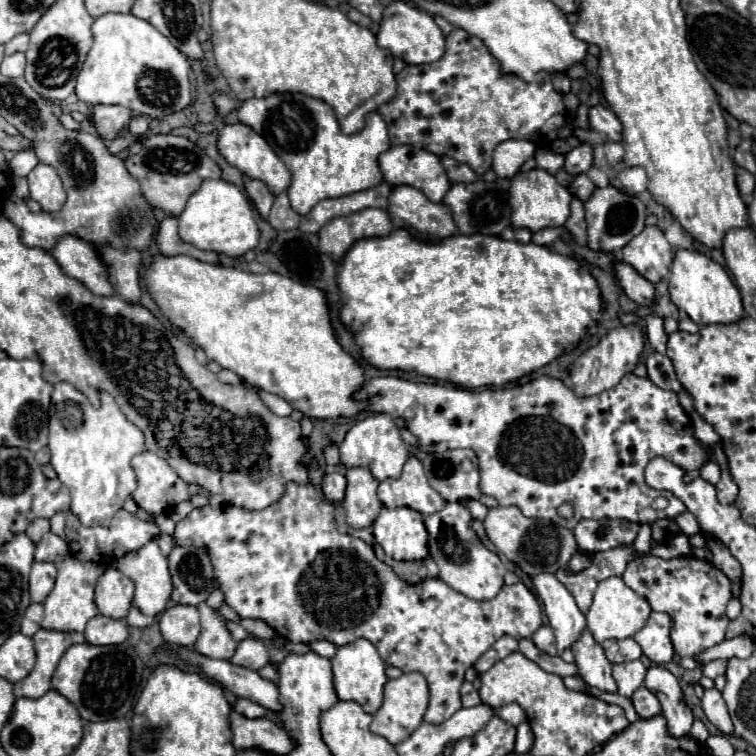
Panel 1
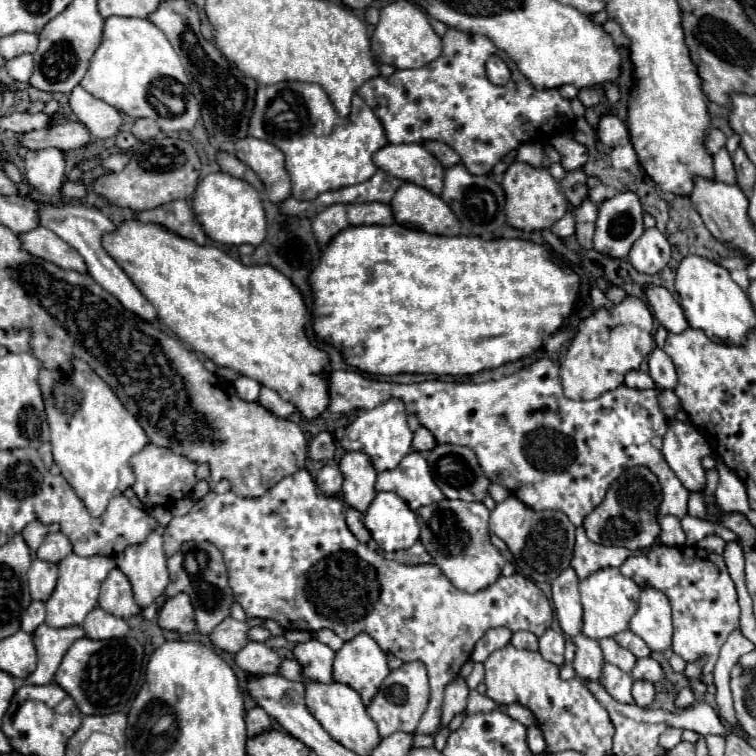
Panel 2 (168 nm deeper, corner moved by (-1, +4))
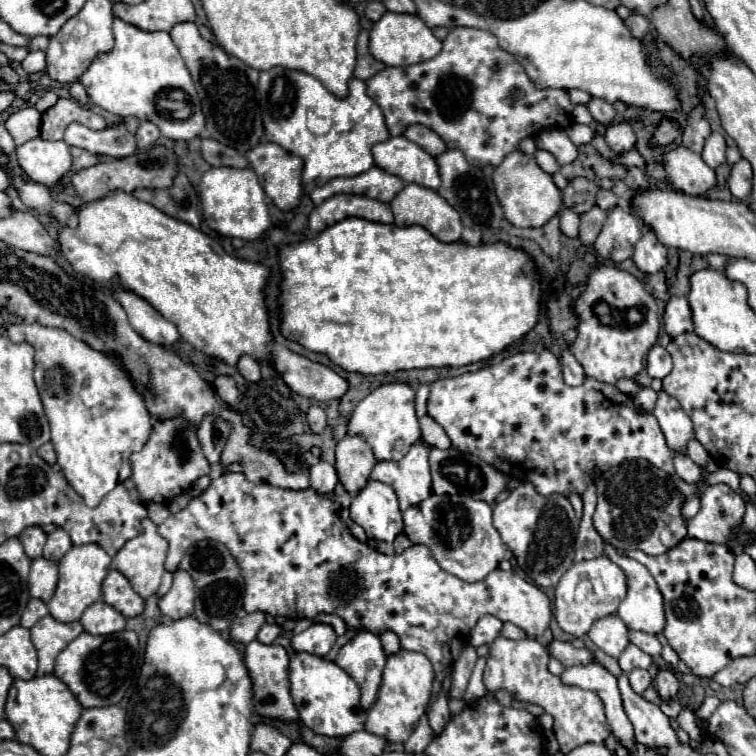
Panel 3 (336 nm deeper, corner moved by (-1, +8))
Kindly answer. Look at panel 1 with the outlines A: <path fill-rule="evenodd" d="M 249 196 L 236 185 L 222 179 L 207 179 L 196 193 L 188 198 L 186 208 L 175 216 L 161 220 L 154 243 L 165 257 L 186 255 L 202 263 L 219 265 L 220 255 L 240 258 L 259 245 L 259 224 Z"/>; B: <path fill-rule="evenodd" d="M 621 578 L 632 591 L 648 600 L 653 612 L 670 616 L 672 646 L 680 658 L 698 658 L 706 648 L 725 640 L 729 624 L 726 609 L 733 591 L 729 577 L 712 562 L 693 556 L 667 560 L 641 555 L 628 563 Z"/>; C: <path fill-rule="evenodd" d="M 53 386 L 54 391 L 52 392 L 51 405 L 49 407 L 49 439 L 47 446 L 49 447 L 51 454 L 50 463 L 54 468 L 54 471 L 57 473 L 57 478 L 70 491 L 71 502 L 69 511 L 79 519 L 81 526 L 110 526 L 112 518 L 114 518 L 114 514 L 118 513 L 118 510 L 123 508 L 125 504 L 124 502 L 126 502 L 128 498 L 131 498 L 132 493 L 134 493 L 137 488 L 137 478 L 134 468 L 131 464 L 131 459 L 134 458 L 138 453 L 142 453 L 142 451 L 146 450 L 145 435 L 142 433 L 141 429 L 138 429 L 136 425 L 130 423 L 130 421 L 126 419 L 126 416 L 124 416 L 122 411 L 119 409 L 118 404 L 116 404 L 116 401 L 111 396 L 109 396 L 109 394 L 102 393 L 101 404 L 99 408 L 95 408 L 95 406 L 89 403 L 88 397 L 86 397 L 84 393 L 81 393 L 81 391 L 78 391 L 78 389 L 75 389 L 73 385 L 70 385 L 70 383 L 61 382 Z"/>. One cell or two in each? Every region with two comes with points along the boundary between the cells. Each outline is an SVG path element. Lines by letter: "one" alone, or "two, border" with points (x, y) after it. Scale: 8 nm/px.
A: two, border (177, 218), (177, 230), (183, 240), (206, 251), (213, 250), (219, 255)
B: one
C: one

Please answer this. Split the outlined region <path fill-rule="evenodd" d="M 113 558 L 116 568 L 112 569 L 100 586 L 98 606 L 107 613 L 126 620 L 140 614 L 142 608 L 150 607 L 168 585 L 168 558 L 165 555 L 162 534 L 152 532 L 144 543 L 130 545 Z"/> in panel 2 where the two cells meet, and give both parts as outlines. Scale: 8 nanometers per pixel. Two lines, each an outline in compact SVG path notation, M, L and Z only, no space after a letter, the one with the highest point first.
M152 532L144 543L130 545L113 558L129 579L139 607L150 607L165 592L169 570L162 534Z
M116 568L112 569L100 586L98 606L107 613L125 620L142 611L142 607L135 601L129 579Z

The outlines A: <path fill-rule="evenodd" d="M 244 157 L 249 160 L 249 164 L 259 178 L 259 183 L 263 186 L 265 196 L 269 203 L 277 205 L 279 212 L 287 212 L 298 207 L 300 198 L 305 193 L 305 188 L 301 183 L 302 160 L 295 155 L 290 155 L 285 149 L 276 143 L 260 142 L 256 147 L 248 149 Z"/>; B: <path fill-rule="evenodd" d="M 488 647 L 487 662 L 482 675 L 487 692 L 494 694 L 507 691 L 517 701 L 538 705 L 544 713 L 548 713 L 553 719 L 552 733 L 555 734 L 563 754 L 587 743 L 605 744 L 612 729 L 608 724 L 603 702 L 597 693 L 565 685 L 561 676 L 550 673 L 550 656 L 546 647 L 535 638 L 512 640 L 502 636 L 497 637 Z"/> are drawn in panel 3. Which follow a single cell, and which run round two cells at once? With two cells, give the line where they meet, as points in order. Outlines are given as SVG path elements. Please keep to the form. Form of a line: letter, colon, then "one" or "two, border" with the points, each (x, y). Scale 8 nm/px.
A: one
B: one

